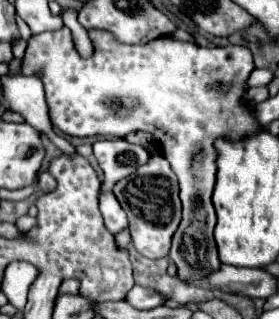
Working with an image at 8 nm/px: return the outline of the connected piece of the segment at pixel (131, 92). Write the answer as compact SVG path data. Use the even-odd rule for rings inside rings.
M64 26L56 32L44 32L44 34L38 34L34 36L32 40L28 40L28 48L26 48L26 56L24 56L24 66L22 66L22 74L24 76L32 76L34 72L42 72L42 84L44 84L44 90L46 90L46 102L48 102L48 108L50 108L50 120L54 126L58 126L64 134L70 134L70 136L116 136L116 138L122 138L126 136L128 132L150 132L160 144L160 150L164 152L164 158L172 164L172 170L176 172L178 180L180 180L180 198L182 198L182 222L174 234L174 240L172 240L172 248L170 248L170 260L174 262L174 266L178 268L178 274L176 278L180 282L186 282L186 284L192 284L196 280L204 280L208 278L212 272L220 270L220 260L218 260L218 250L216 250L216 242L214 242L214 226L216 226L216 214L214 214L214 206L212 206L212 190L214 190L214 182L216 182L216 150L212 146L212 142L218 138L218 136L228 136L228 138L242 138L242 136L248 136L252 132L256 132L260 128L260 124L248 114L246 106L242 104L242 92L246 88L246 78L248 74L254 70L254 64L252 64L252 52L246 48L246 46L224 46L224 48L200 48L192 42L178 42L178 40L170 40L170 38L158 38L158 40L152 40L144 46L130 46L130 44L120 44L116 42L110 34L106 32L90 32L90 40L94 44L94 56L92 58L80 58L76 48L74 48L74 42L72 42L72 36L70 36L70 30Z

